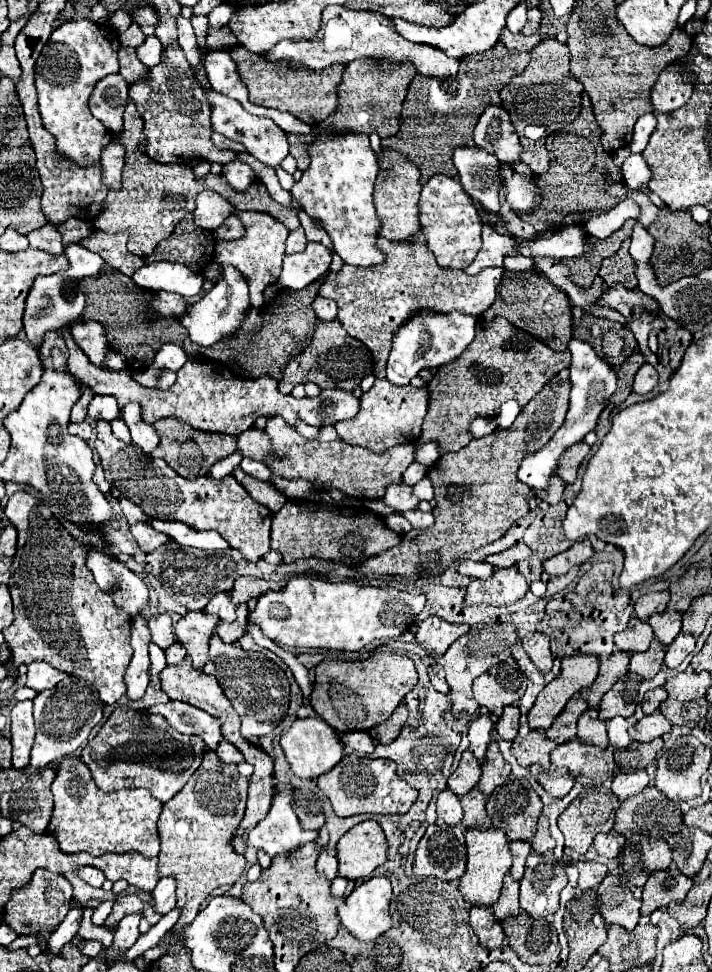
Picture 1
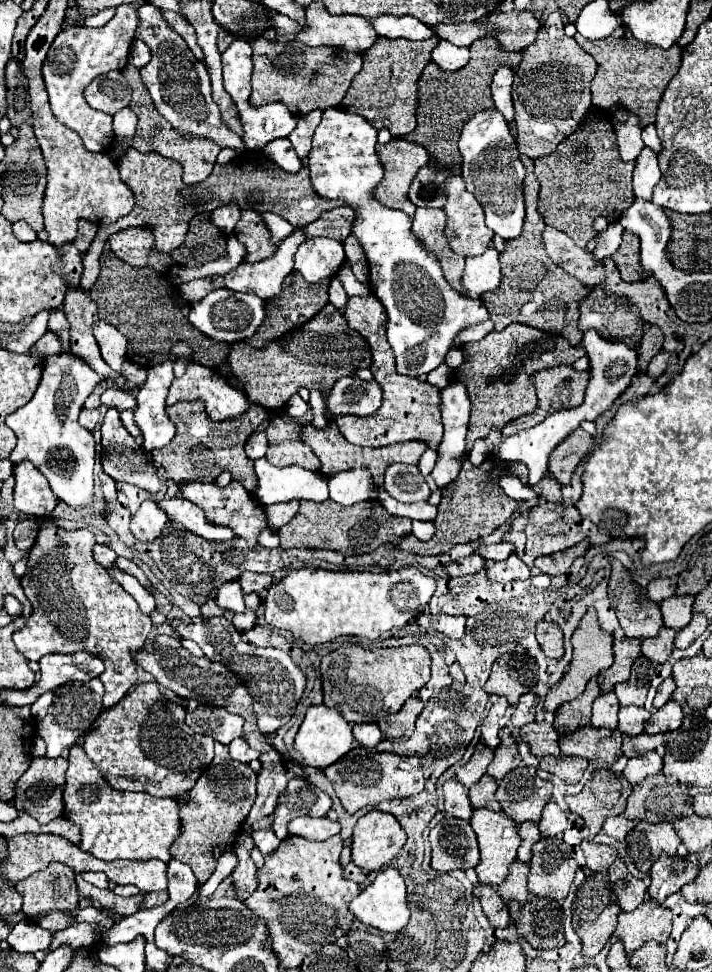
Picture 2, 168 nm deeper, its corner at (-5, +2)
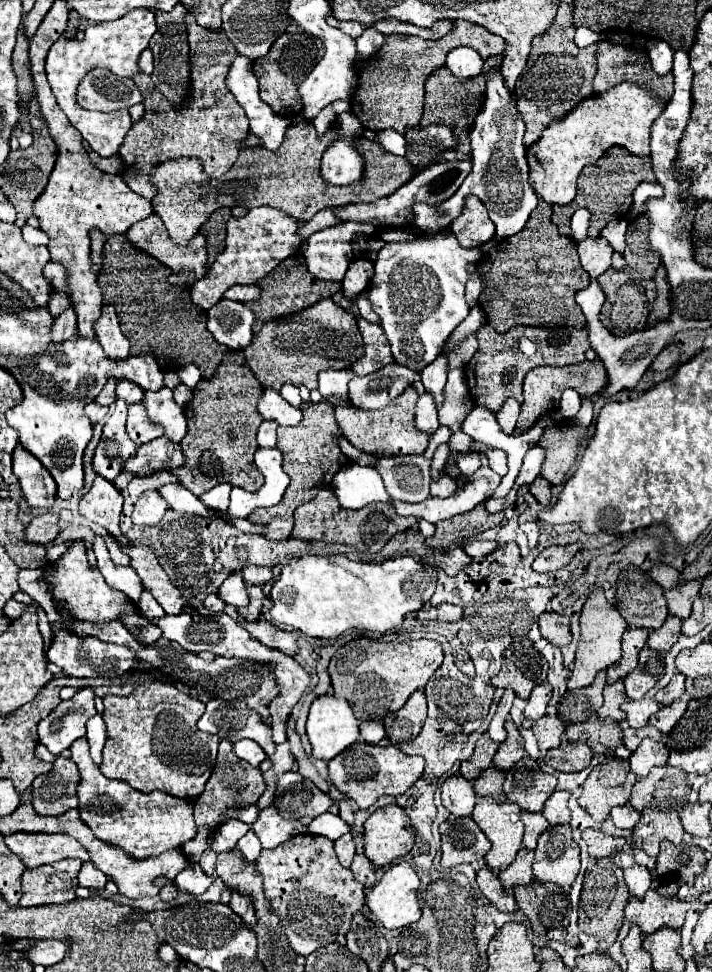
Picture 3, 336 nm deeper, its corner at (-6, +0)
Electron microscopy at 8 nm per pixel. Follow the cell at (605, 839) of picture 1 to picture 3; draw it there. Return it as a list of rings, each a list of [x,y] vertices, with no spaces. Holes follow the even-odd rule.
[[[626,804],[626,806],[616,806],[616,808],[612,808],[610,818],[614,820],[614,824],[616,824],[618,828],[628,828],[628,830],[632,830],[634,824],[638,822],[638,818],[640,818],[640,812],[634,810],[630,804]]]

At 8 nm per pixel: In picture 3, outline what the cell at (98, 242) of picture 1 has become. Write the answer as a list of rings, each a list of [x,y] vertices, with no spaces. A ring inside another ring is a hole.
[[[150,214],[148,218],[136,222],[126,232],[126,236],[130,242],[134,242],[134,246],[152,254],[172,272],[192,272],[196,280],[200,280],[208,272],[208,252],[204,236],[196,234],[186,246],[178,246],[170,242],[168,230],[158,214]]]

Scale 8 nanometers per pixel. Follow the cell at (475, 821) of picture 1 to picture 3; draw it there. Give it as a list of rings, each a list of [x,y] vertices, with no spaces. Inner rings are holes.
[[[490,766],[482,770],[482,774],[476,778],[474,792],[478,796],[492,796],[496,800],[506,800],[502,784],[504,784],[504,772],[498,770],[496,766]]]

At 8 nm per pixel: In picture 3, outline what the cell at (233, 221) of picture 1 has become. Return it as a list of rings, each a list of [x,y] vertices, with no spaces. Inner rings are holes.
[[[272,206],[252,208],[244,218],[230,218],[226,232],[226,248],[218,254],[216,262],[208,270],[204,278],[194,282],[192,286],[192,302],[204,310],[210,310],[218,304],[222,294],[236,284],[256,284],[264,276],[268,276],[284,258],[296,252],[296,246],[302,246],[302,238],[298,238],[298,220],[282,210]]]

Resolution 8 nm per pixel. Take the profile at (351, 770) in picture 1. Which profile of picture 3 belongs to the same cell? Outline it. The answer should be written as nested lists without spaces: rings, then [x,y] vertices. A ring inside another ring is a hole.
[[[358,740],[354,742],[354,746],[348,746],[342,754],[334,756],[328,762],[328,770],[332,784],[342,794],[352,798],[358,804],[358,808],[368,808],[384,794],[392,794],[392,796],[404,794],[422,776],[424,758],[408,756],[394,746],[374,746]]]

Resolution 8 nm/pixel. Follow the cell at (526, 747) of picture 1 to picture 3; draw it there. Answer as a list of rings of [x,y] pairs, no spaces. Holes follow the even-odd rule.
[[[542,716],[532,726],[532,732],[536,734],[538,746],[542,752],[556,748],[562,742],[564,730],[566,730],[566,724],[558,716]]]

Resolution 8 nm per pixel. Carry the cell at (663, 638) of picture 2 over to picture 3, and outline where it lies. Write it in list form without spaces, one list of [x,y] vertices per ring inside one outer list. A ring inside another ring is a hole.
[[[670,614],[666,618],[666,622],[658,630],[650,632],[648,646],[654,648],[654,650],[658,650],[658,652],[668,652],[674,646],[674,642],[678,640],[678,636],[680,636],[680,624],[682,624],[682,620],[674,618]]]

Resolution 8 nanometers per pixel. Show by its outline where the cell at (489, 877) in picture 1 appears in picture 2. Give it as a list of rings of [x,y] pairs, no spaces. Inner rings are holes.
[[[475,810],[471,816],[471,828],[477,834],[479,842],[479,852],[481,852],[481,862],[477,864],[475,872],[479,878],[479,884],[489,884],[489,886],[499,886],[505,882],[505,876],[509,872],[509,864],[515,862],[515,854],[519,848],[519,834],[517,834],[517,824],[503,816],[501,812],[491,812],[491,810]]]

